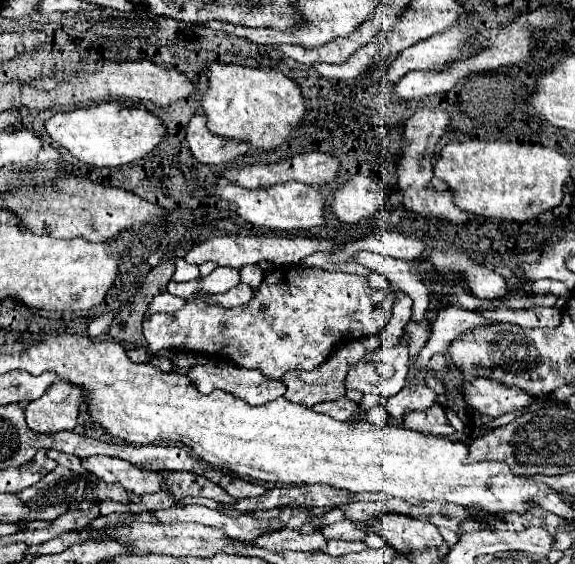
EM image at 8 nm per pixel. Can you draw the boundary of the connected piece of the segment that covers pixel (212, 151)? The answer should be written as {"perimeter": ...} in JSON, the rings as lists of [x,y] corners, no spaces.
{"perimeter":[[[192,117],[186,129],[186,143],[192,151],[192,155],[210,167],[216,165],[224,165],[224,163],[232,163],[238,157],[242,157],[248,149],[246,143],[234,143],[222,137],[214,137],[210,135],[210,131],[206,129],[206,119],[204,117]]]}

